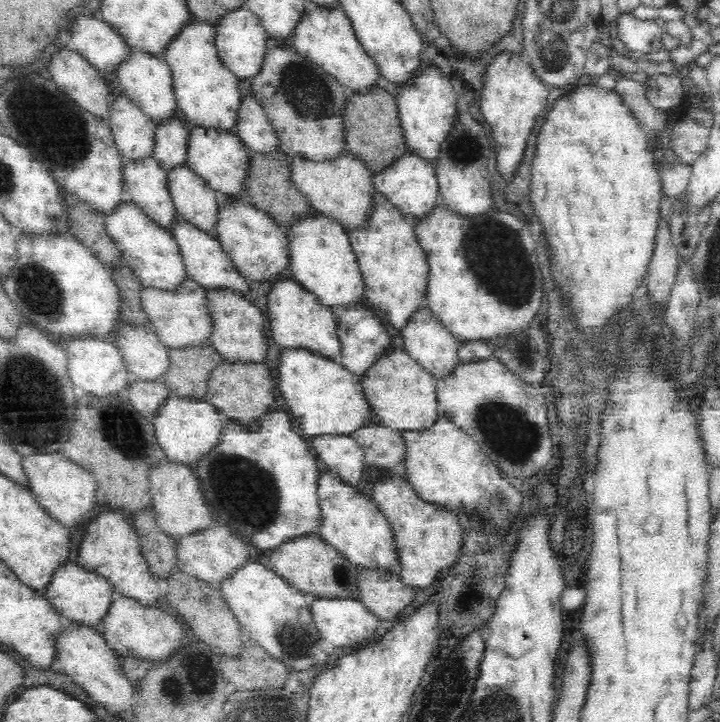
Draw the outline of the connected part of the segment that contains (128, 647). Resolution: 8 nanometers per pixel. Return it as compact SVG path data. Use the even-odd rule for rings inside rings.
M122 595L112 598L108 610L99 620L98 629L120 659L133 656L148 662L168 658L181 645L184 634L174 614L155 606L142 606L142 603L133 598Z

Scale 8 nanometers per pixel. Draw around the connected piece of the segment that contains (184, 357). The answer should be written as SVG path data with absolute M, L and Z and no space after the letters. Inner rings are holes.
M200 343L199 345L167 348L167 351L170 364L161 374L160 380L169 387L169 392L182 395L182 397L204 398L209 372L223 361L217 350L210 343Z

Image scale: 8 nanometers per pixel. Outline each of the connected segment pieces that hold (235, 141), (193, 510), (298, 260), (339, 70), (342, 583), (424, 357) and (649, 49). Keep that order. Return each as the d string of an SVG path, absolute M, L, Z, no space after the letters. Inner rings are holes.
M188 126L187 151L184 165L192 169L218 195L242 196L243 183L250 152L246 150L241 138L234 129L203 126Z
M170 462L170 464L160 464L156 470L150 470L149 491L151 494L150 506L158 526L168 536L178 538L186 536L192 531L205 529L215 522L210 516L209 508L206 508L202 494L198 492L198 480L192 476L194 472L180 462Z
M310 210L294 219L284 231L289 260L287 268L290 268L294 280L330 308L359 304L365 286L346 230L338 221Z
M308 4L302 11L286 44L300 56L322 67L348 91L365 91L376 85L379 69L374 59L356 38L352 25L341 8Z
M318 532L286 539L273 548L265 560L268 567L304 594L314 597L357 598L358 566L348 562L342 553L330 546Z
M426 306L418 308L411 314L406 326L400 330L402 334L405 352L416 360L426 371L430 371L435 377L447 375L454 367L458 366L457 340L437 319Z
M632 12L620 13L617 17L617 36L634 54L650 54L662 49L664 27L656 25L654 20L642 20Z

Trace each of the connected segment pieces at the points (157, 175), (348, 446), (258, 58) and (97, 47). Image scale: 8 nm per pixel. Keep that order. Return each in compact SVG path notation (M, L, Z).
M152 157L122 159L122 190L154 222L170 229L177 214L166 186L166 170Z
M326 434L307 438L316 458L320 458L332 474L357 487L366 464L362 447L346 434Z
M238 5L234 10L227 11L218 20L215 26L215 47L217 48L217 55L222 64L229 68L240 80L250 80L258 71L264 58L265 52L271 44L271 39L263 29L260 19L250 10Z
M80 14L72 18L72 26L68 34L70 34L70 42L74 44L74 48L104 75L113 76L119 62L123 61L130 52L130 48L121 35L98 15Z

